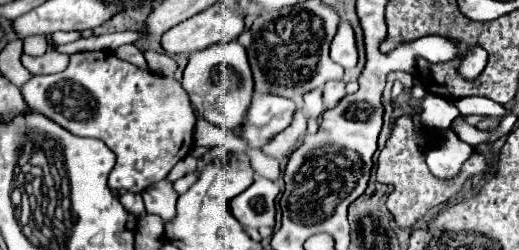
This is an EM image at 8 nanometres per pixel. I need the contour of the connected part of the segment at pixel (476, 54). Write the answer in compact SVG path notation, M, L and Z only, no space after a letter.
M473 46L473 48L469 48L467 56L463 58L461 68L459 68L459 74L465 76L465 78L469 78L469 80L473 80L473 78L477 78L483 71L487 60L487 52L480 46Z

